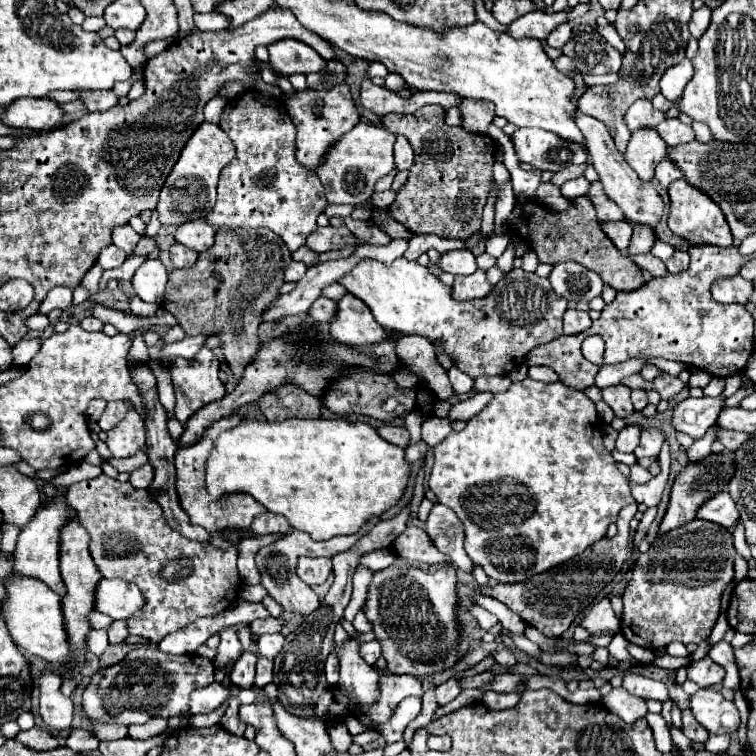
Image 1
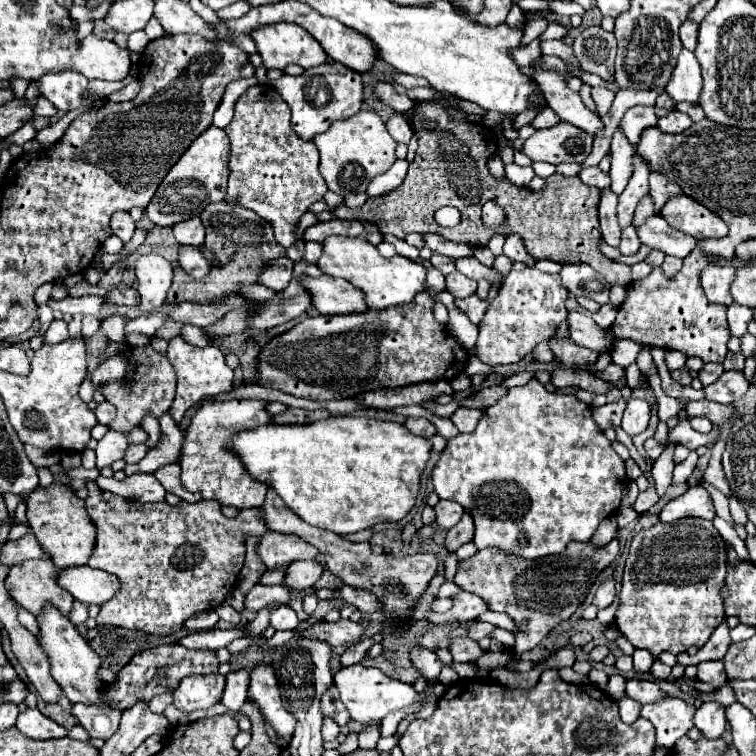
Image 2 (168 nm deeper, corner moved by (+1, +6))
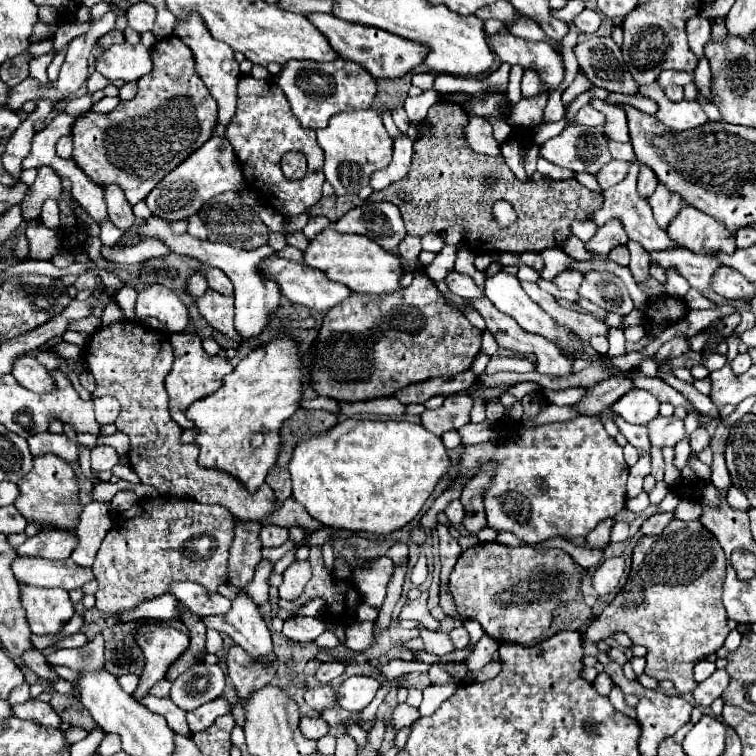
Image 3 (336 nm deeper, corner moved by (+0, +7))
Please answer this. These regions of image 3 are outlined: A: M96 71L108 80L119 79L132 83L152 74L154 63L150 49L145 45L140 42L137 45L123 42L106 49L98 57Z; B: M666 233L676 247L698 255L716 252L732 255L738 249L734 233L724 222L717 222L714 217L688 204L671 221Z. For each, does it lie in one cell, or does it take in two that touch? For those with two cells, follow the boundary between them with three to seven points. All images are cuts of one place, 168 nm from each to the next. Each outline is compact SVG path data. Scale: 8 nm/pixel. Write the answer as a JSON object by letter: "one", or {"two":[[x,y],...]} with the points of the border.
{"A":"one","B":"one"}

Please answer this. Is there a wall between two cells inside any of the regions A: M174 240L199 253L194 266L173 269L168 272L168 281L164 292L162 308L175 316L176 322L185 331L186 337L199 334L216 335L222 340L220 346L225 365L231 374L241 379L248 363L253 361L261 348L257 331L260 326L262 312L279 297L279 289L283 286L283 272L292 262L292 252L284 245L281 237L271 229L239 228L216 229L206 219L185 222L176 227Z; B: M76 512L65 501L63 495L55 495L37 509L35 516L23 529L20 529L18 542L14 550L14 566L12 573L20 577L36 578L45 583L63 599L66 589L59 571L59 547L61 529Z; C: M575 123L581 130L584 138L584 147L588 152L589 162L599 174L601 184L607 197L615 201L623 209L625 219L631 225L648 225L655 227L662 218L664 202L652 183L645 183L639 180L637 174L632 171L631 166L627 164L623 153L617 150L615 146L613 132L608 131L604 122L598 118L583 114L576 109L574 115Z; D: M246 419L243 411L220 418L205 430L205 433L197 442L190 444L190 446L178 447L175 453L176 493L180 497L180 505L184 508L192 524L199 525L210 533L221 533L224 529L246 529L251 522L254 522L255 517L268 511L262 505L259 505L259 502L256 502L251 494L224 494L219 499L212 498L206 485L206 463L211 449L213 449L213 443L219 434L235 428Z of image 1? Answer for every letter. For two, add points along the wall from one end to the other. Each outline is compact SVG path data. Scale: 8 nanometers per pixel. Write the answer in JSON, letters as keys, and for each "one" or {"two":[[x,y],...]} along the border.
{"A":{"two":[[216,229],[212,244],[199,253]]},"B":"one","C":"one","D":"one"}

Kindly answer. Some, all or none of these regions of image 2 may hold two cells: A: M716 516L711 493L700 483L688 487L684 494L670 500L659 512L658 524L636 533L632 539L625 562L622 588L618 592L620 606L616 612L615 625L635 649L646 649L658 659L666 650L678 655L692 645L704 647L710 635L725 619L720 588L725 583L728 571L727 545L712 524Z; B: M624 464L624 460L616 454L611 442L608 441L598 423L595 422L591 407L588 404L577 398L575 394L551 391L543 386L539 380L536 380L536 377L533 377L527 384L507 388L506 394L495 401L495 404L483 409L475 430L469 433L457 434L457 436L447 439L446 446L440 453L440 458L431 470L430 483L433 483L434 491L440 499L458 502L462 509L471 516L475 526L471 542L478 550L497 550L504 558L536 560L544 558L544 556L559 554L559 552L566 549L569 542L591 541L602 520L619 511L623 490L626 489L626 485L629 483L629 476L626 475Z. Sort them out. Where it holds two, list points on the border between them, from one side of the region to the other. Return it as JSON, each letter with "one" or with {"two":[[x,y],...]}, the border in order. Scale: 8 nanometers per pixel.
{"A":{"two":[[660,521],[672,522],[688,516],[702,517],[711,521]]},"B":"one"}

